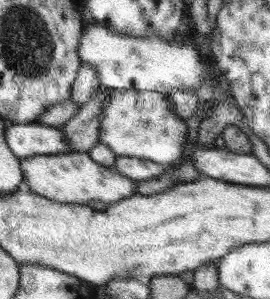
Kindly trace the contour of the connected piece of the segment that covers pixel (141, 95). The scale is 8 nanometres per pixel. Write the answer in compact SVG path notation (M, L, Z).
M112 89L104 103L98 140L120 156L152 160L160 164L180 164L188 127L186 119L173 112L173 104L164 92Z

